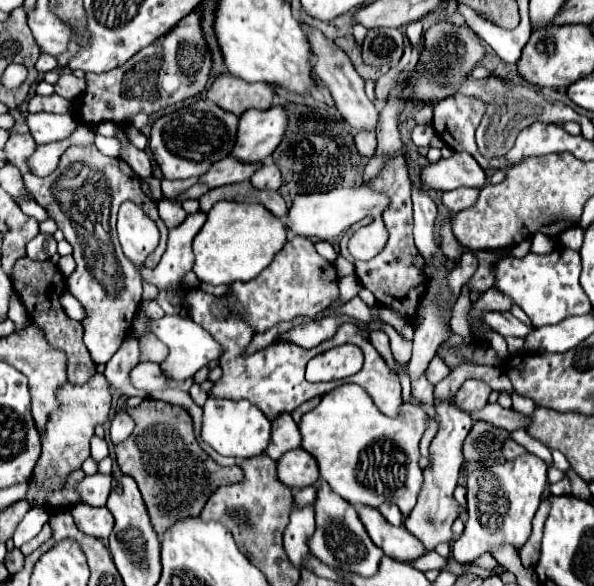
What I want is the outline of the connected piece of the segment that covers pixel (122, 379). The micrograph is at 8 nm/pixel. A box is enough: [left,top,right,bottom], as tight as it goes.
[104,337,140,399]

